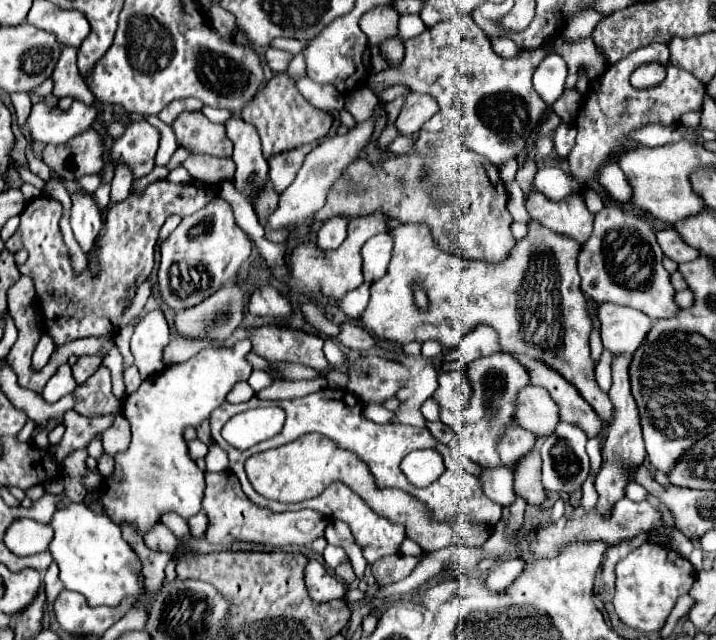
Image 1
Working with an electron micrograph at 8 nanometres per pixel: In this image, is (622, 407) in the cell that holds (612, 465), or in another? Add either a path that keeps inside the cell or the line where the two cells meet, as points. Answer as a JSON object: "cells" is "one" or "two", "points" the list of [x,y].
{"cells":"one","points":[[615,436]]}

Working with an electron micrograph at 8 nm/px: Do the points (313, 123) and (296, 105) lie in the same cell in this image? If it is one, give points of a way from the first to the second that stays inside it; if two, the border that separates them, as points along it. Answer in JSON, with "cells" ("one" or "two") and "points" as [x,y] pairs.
{"cells":"one","points":[[309,112]]}

